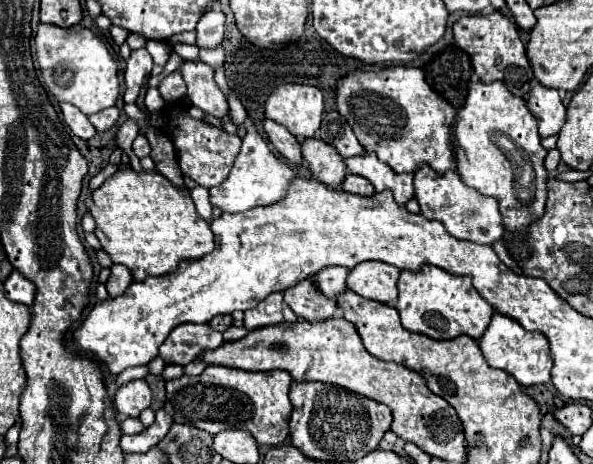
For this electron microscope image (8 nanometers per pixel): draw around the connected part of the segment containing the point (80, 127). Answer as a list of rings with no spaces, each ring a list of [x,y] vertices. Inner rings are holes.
[[[62,102],[62,104],[60,104],[60,110],[62,110],[62,116],[64,116],[64,122],[70,126],[70,130],[72,130],[78,138],[88,140],[88,138],[92,138],[92,136],[96,134],[96,128],[90,124],[88,116],[82,114],[76,106]]]

